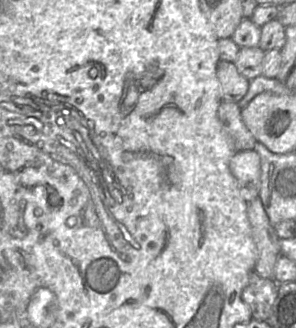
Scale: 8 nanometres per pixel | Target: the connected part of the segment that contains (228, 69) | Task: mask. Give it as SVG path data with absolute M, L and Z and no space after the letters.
M220 60L217 64L216 75L221 102L238 103L247 93L250 81L238 72L233 62Z

